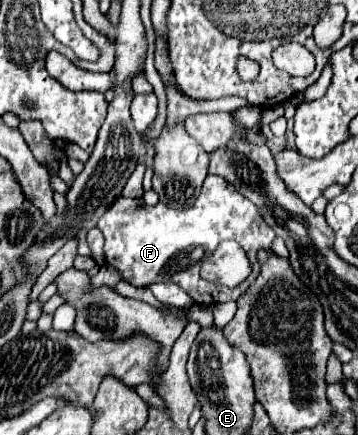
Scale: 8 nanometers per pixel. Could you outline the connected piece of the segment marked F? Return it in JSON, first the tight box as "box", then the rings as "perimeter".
{"box":[98,174,276,304],"perimeter":[[[214,174],[206,176],[202,194],[190,210],[174,210],[162,202],[148,206],[142,198],[120,196],[98,220],[98,228],[104,234],[106,264],[116,268],[124,282],[136,288],[146,288],[156,282],[174,282],[196,304],[238,300],[240,294],[246,292],[244,284],[220,288],[218,284],[200,278],[202,260],[216,250],[220,240],[236,240],[252,264],[252,274],[258,276],[256,252],[260,248],[268,250],[276,236],[274,230],[266,226],[260,210],[248,198],[238,194],[230,182]]]}

